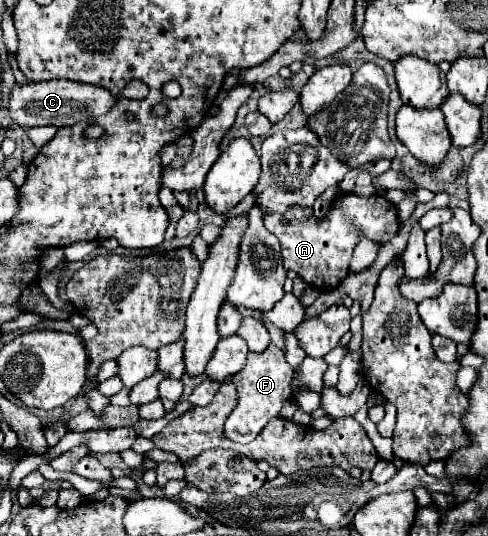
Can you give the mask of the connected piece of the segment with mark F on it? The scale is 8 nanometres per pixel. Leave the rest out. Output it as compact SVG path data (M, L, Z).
M273 343L263 353L249 353L245 367L233 375L233 383L239 393L239 403L225 421L225 437L235 443L251 443L271 417L277 417L283 403L291 397L293 369L285 359L285 353Z

